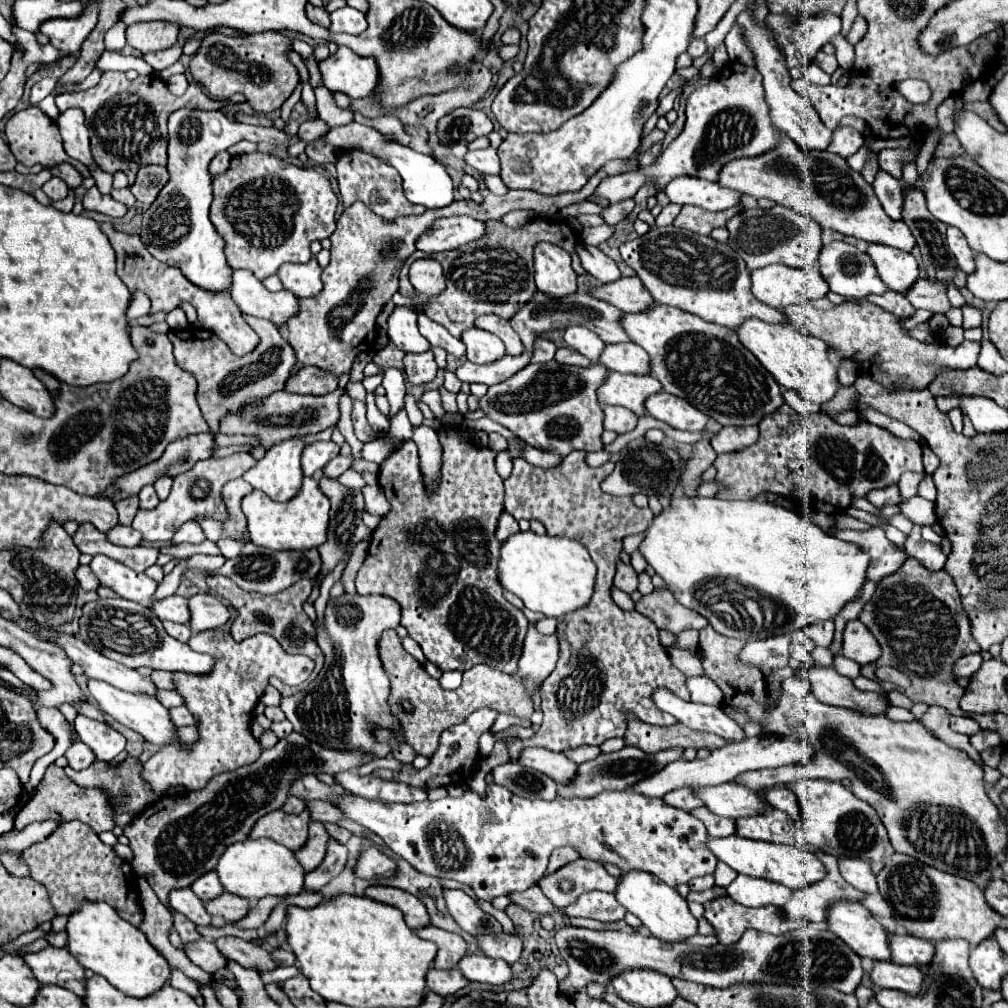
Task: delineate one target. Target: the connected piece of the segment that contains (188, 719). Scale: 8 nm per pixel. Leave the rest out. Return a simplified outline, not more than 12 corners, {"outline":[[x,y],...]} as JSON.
{"outline":[[182,705],[170,709],[172,721],[180,725],[198,725],[196,717]]}

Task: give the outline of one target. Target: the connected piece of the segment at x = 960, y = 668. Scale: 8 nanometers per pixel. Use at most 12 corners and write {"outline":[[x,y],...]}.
{"outline":[[972,653],[956,661],[956,677],[970,677],[982,665],[982,655]]}

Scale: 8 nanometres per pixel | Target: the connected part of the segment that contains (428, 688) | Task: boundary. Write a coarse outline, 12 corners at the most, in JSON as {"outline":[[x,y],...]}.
{"outline":[[392,629],[380,659],[406,743],[428,759],[476,709],[530,719],[532,699],[488,665],[440,683]]}

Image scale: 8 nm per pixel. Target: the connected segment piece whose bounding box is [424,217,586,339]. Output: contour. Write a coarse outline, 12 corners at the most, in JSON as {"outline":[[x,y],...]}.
{"outline":[[566,221],[486,223],[472,251],[436,253],[446,291],[424,313],[458,339],[480,315],[514,317],[536,293],[534,245],[560,245]]}

